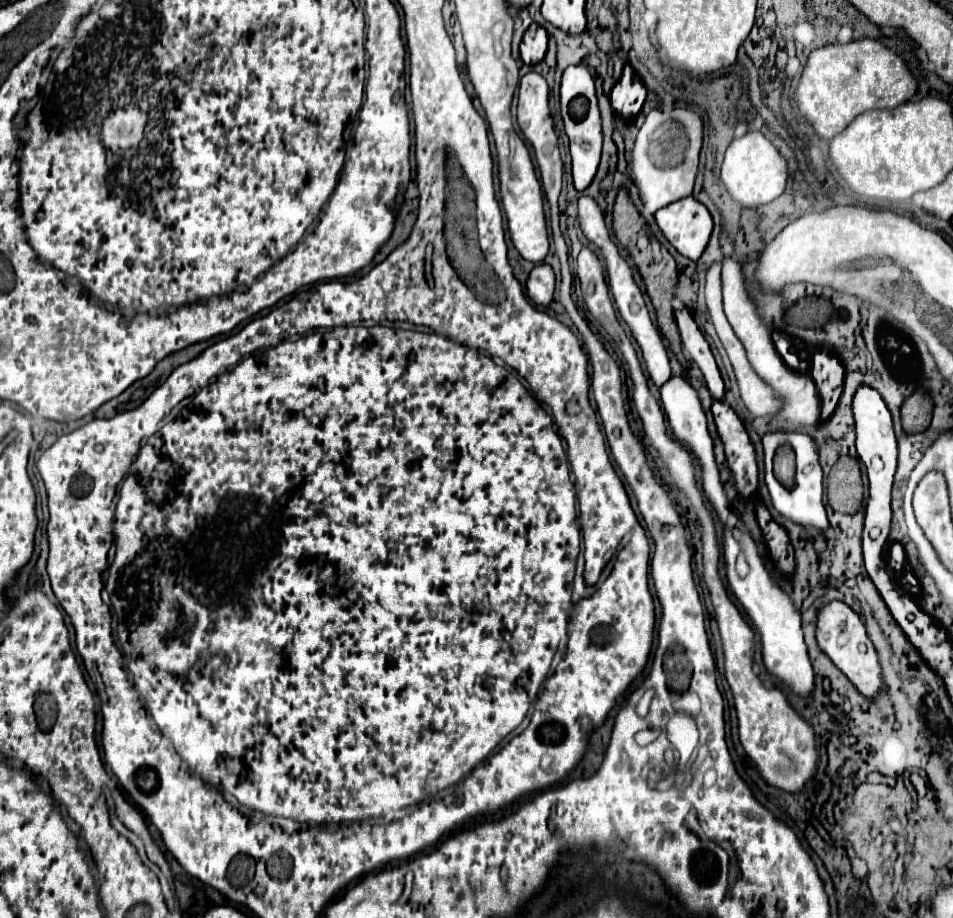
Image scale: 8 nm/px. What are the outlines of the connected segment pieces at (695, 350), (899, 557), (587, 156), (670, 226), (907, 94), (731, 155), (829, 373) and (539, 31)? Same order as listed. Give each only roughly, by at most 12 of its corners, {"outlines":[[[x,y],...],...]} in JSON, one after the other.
{"outlines":[[[687,308],[677,310],[681,344],[701,368],[713,398],[721,400],[723,380],[705,336]],[[898,542],[890,544],[887,550],[889,565],[895,562],[905,564],[905,550]],[[585,66],[563,72],[561,112],[573,184],[585,190],[603,142],[595,82]],[[693,196],[657,210],[679,254],[697,260],[713,220]],[[861,38],[813,50],[799,114],[831,140],[911,100],[899,54]],[[759,130],[735,138],[721,180],[743,206],[783,194],[787,162]],[[815,350],[811,376],[827,420],[843,392],[843,364]],[[531,24],[521,40],[521,58],[535,66],[547,52],[547,32]]]}

